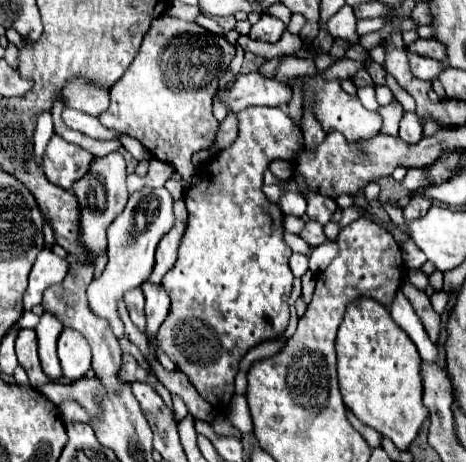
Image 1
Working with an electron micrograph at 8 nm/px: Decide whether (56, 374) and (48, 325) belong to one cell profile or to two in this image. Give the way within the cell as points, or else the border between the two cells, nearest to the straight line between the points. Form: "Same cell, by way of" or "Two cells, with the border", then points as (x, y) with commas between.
Same cell, by way of (50, 350)

